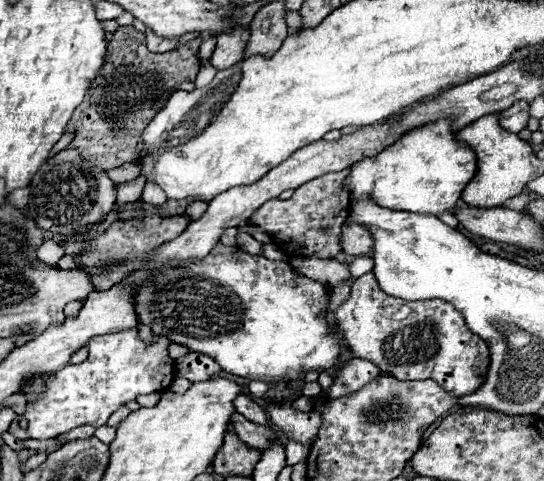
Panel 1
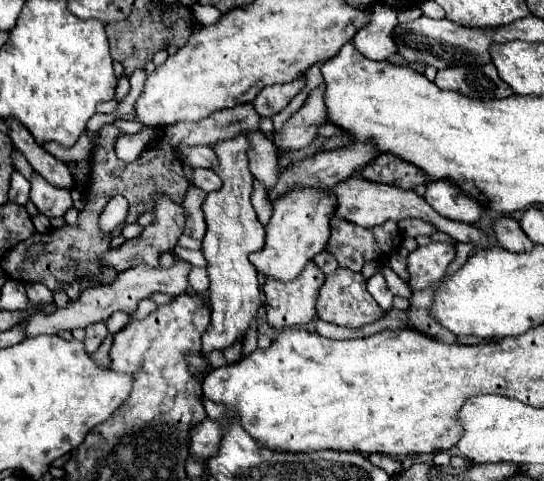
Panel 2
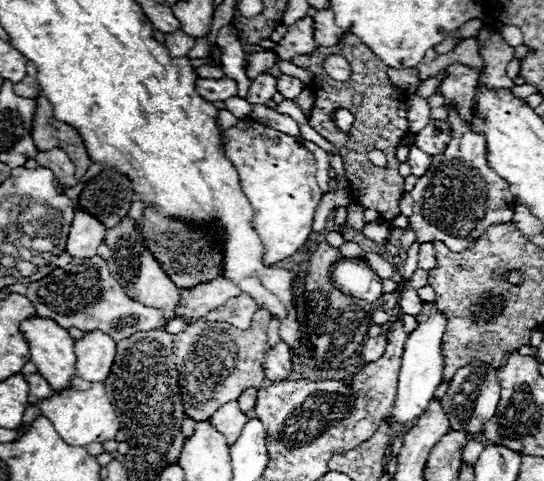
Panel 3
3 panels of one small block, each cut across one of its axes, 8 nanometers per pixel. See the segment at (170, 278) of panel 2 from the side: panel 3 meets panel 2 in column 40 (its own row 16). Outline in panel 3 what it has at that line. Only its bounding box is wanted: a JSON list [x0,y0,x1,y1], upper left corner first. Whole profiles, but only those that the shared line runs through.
[314,10,344,48]

